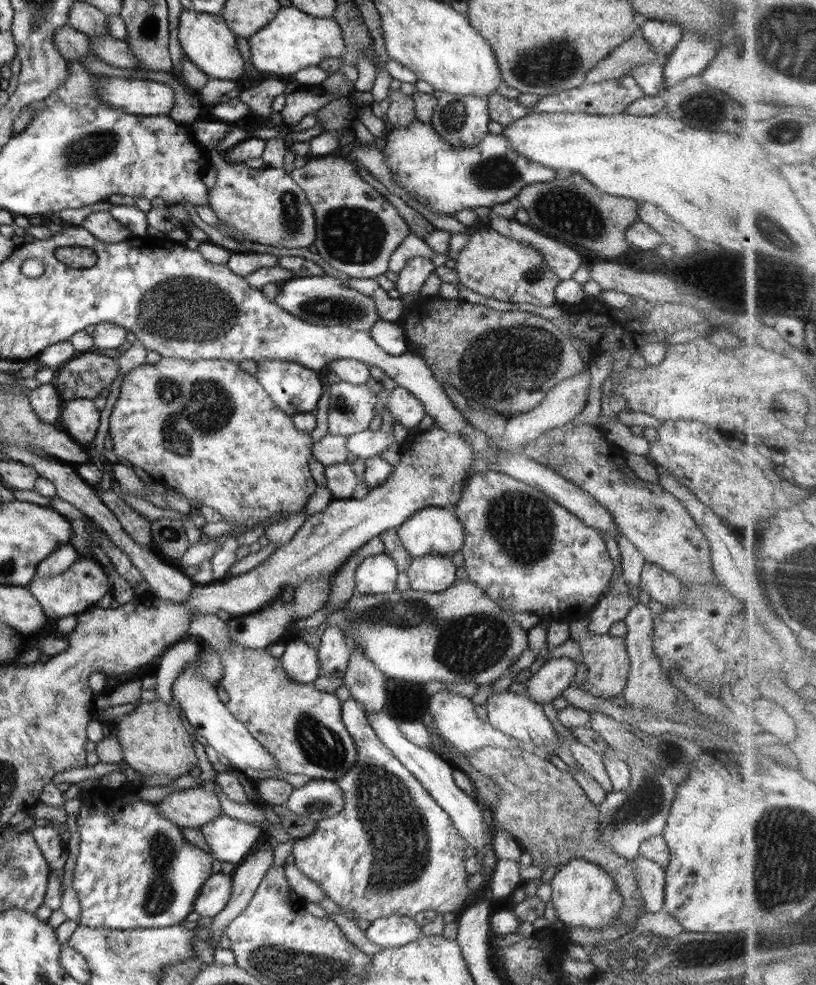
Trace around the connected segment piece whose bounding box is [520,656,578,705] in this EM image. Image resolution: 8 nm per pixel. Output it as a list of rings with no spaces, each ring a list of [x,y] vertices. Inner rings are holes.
[[[563,656],[549,659],[541,665],[540,669],[535,674],[530,676],[529,681],[526,682],[524,686],[520,687],[520,690],[524,695],[541,705],[551,700],[554,701],[565,688],[568,688],[572,684],[577,669],[578,664],[570,657]]]

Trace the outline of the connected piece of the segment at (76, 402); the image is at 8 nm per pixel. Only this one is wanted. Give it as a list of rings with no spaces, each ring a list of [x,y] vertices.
[[[76,398],[68,400],[61,408],[60,418],[64,424],[65,433],[68,434],[76,443],[85,446],[94,441],[100,423],[101,412],[96,409],[93,399]]]

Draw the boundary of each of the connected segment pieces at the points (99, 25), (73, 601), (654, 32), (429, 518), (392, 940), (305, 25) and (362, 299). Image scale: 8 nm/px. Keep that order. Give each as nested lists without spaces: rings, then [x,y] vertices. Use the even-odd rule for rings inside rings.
[[[75,1],[67,15],[68,25],[89,37],[109,35],[107,14],[95,6],[83,1]]]
[[[79,555],[77,561],[62,574],[50,578],[35,576],[26,586],[30,594],[40,603],[42,610],[52,619],[76,616],[91,607],[104,604],[112,591],[108,580],[107,565],[100,555]]]
[[[648,19],[642,24],[640,33],[653,48],[654,53],[668,55],[680,42],[683,30],[677,22]]]
[[[427,506],[414,513],[400,525],[398,537],[413,558],[425,557],[429,554],[452,557],[464,546],[464,528],[459,518],[453,510],[439,506]]]
[[[404,916],[378,918],[366,928],[366,938],[382,949],[397,948],[415,942],[422,934],[421,929],[414,918]]]
[[[292,5],[280,7],[277,15],[263,26],[253,36],[247,38],[250,45],[250,62],[257,71],[270,74],[296,74],[299,70],[310,66],[318,67],[324,58],[341,58],[346,53],[345,40],[342,36],[341,26],[333,18],[314,18]]]
[[[330,275],[295,276],[281,282],[275,303],[304,322],[320,326],[346,326],[358,332],[368,332],[381,319],[372,297],[346,285],[346,281]]]

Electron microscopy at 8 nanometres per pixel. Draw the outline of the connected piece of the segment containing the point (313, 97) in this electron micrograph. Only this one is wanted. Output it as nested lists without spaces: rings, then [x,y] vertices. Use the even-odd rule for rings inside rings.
[[[305,86],[297,88],[285,97],[285,105],[283,110],[280,111],[283,120],[282,124],[294,125],[308,114],[316,115],[331,100],[342,96],[330,93],[321,87],[313,90],[309,86]]]

